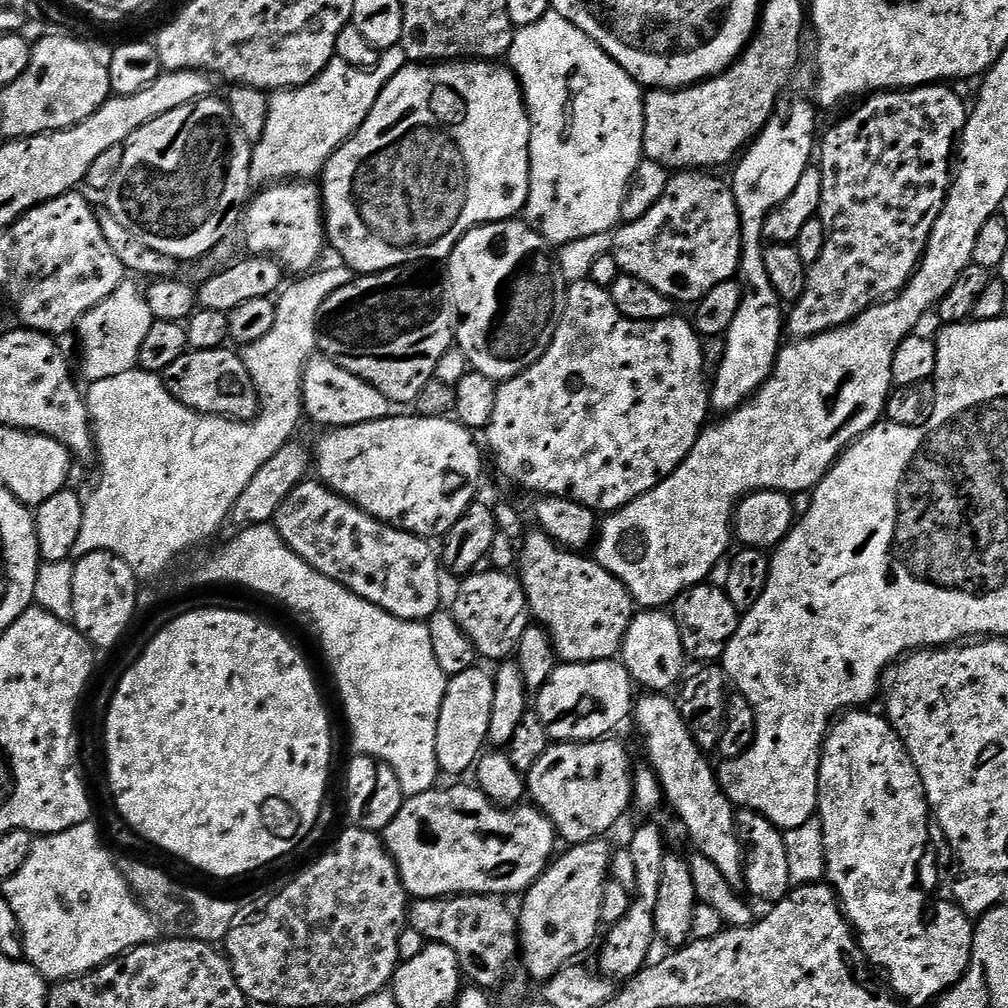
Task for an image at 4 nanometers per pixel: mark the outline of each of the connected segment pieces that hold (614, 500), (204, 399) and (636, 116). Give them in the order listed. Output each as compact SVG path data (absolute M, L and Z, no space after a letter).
M592 279L571 281L564 313L546 354L542 354L542 358L538 358L534 366L503 381L497 387L494 414L488 423L486 435L488 448L496 455L496 464L500 467L501 474L528 492L536 492L540 496L565 496L604 514L615 512L617 508L628 508L639 496L662 483L688 457L694 442L698 442L710 420L710 384L707 379L704 381L704 352L699 344L701 341L692 340L693 325L687 319L679 320L678 316L673 314L661 320L631 320L620 313L618 306L614 306L614 298L607 287L596 285Z
M231 347L215 348L197 352L189 350L173 362L162 374L168 393L176 400L177 405L206 416L225 416L228 420L255 420L260 415L260 395L256 393L256 384L248 373L248 365L239 355L231 352Z
M549 10L545 16L534 26L515 29L512 45L506 57L507 63L520 79L520 89L524 92L524 105L528 108L528 117L532 123L530 130L530 186L528 187L528 202L524 205L523 215L529 228L535 230L549 245L559 246L569 244L578 238L590 238L590 234L602 234L615 229L621 223L620 211L622 210L622 198L628 189L628 181L631 180L634 170L640 164L644 156L644 98L645 93L636 80L622 70L598 42L591 40L574 22L562 18L562 14Z

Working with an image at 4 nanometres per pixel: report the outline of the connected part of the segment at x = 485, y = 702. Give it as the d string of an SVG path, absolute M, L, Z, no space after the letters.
M477 666L451 677L446 686L442 710L438 714L438 738L434 742L438 766L445 777L471 773L488 744L490 713L494 706L494 676L491 671L483 672L482 668Z

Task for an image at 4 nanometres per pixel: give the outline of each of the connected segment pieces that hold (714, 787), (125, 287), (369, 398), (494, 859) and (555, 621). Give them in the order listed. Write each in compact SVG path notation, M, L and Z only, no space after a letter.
M644 694L634 704L636 728L644 735L647 763L660 782L663 795L672 803L678 819L684 823L695 851L718 868L722 878L735 890L745 887L744 845L736 832L736 812L720 784L717 769L707 760L705 749L699 748L680 713L679 703L668 694Z
M125 282L110 294L94 310L80 319L80 352L84 355L84 372L89 381L114 378L114 374L126 374L138 365L138 350L149 332L153 318L150 314L148 297L136 284Z
M323 354L313 355L305 366L302 394L307 419L310 418L314 423L321 424L321 429L324 430L358 426L366 422L385 420L387 416L402 416L406 412L405 405L386 398L382 390L350 374L350 370L342 370L342 366L338 366L329 356Z
M464 784L457 788L437 786L430 792L405 799L394 822L384 829L382 839L398 866L404 888L417 900L465 894L504 898L508 898L511 892L523 894L543 874L558 845L555 828L539 808L501 808L499 804L493 804L482 789L475 786L467 788Z
M531 532L519 545L518 569L531 619L547 630L557 657L565 664L617 659L634 615L634 601L624 584L601 564L583 560L583 555L565 550L545 532Z

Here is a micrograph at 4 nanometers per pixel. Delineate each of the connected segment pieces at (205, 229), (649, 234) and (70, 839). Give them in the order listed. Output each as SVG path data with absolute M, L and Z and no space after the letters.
M210 95L190 102L186 106L178 106L178 110L170 110L170 114L162 114L162 118L154 118L154 122L146 122L146 126L142 126L129 138L124 149L122 167L118 170L118 175L114 177L114 182L108 187L106 193L106 199L108 199L106 211L114 214L114 218L118 218L118 222L122 222L122 226L126 226L126 230L130 230L130 234L138 237L150 250L158 250L158 254L166 254L178 262L196 260L199 256L207 257L216 247L225 243L229 239L228 231L235 224L237 227L241 223L244 209L248 207L250 197L254 192L252 183L252 149L254 145L248 141L246 134L242 134L242 130L238 130L228 109L227 99L216 99L215 95Z
M680 170L675 174L669 175L666 191L663 192L662 198L658 198L658 202L654 202L653 208L647 214L642 214L642 218L638 218L638 222L621 223L615 229L612 237L611 254L617 259L617 264L623 275L642 278L642 282L646 282L646 286L654 286L654 290L658 290L658 294L666 294L666 298L670 298L677 305L688 304L688 306L695 305L696 301L703 298L706 294L710 294L710 290L714 290L714 286L718 286L727 280L737 279L740 271L740 255L742 254L740 215L738 214L736 199L732 193L731 183L727 179L719 180L716 176L719 175L713 174L708 170Z
M95 823L79 824L65 832L44 834L33 843L26 866L18 870L11 880L3 881L3 899L14 906L24 935L24 955L27 963L40 971L48 982L70 980L101 968L107 960L123 956L140 944L150 944L157 939L158 921L136 899L132 889L116 868L116 862L102 839Z

